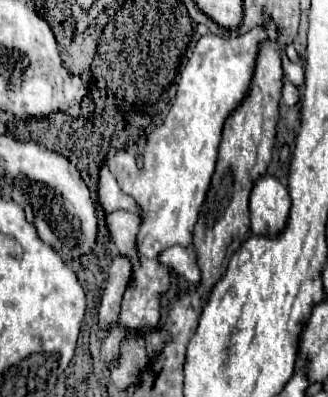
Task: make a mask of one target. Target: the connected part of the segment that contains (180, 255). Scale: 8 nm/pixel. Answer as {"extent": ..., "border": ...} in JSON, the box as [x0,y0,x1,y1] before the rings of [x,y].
{"extent":[162,246,198,286],"border":[[[172,246],[170,250],[166,250],[162,254],[162,264],[170,266],[176,274],[184,276],[192,286],[198,286],[198,264],[196,264],[196,256],[188,248]]]}

